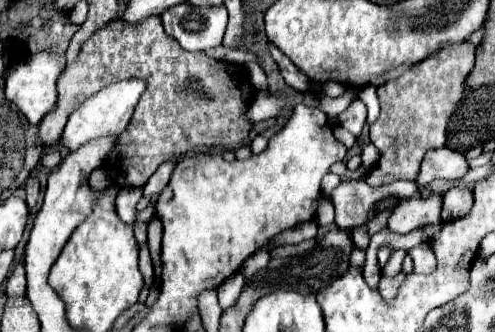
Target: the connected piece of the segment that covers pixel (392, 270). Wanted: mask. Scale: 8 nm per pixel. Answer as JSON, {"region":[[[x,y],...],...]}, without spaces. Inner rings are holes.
{"region":[[[402,249],[392,251],[392,255],[390,255],[388,263],[386,263],[386,265],[384,265],[384,269],[382,269],[382,275],[386,275],[386,277],[394,277],[394,275],[398,275],[398,273],[400,273],[400,269],[402,269],[404,255],[406,255],[406,253],[404,253]]]}

